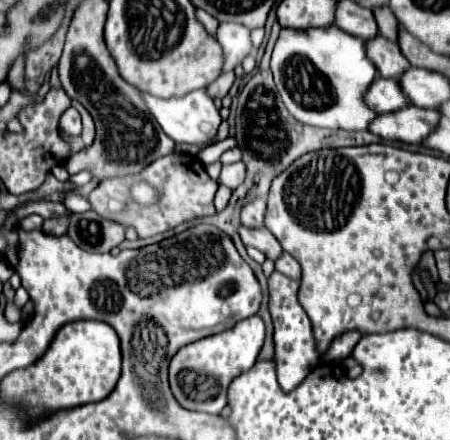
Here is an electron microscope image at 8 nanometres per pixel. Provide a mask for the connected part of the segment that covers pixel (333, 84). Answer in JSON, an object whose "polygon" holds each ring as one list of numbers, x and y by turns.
{"polygon":[[332,26,330,30,282,30,272,52,276,88,288,112,302,124,330,130,368,130,378,116,366,104,366,92,378,76,366,56,366,42]]}

